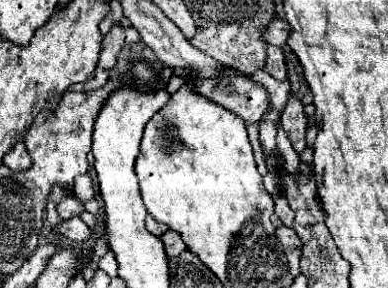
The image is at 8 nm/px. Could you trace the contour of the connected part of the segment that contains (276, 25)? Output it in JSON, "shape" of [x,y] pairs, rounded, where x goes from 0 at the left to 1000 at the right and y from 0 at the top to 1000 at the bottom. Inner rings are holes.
{"shape":[[[706,59],[686,108],[680,108],[680,142],[691,156],[716,156],[716,163],[732,163],[737,142],[742,142],[742,115],[747,115],[747,87],[716,59]]]}

